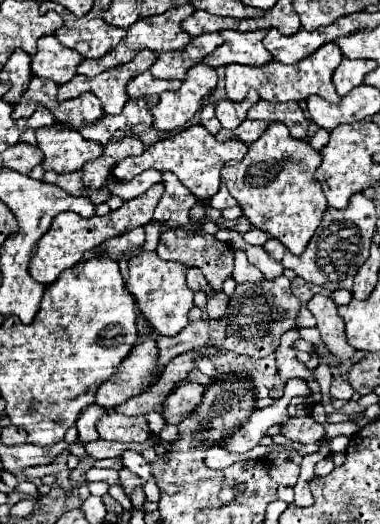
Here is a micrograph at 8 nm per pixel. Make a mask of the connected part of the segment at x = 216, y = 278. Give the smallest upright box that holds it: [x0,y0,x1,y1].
[157,227,233,291]

